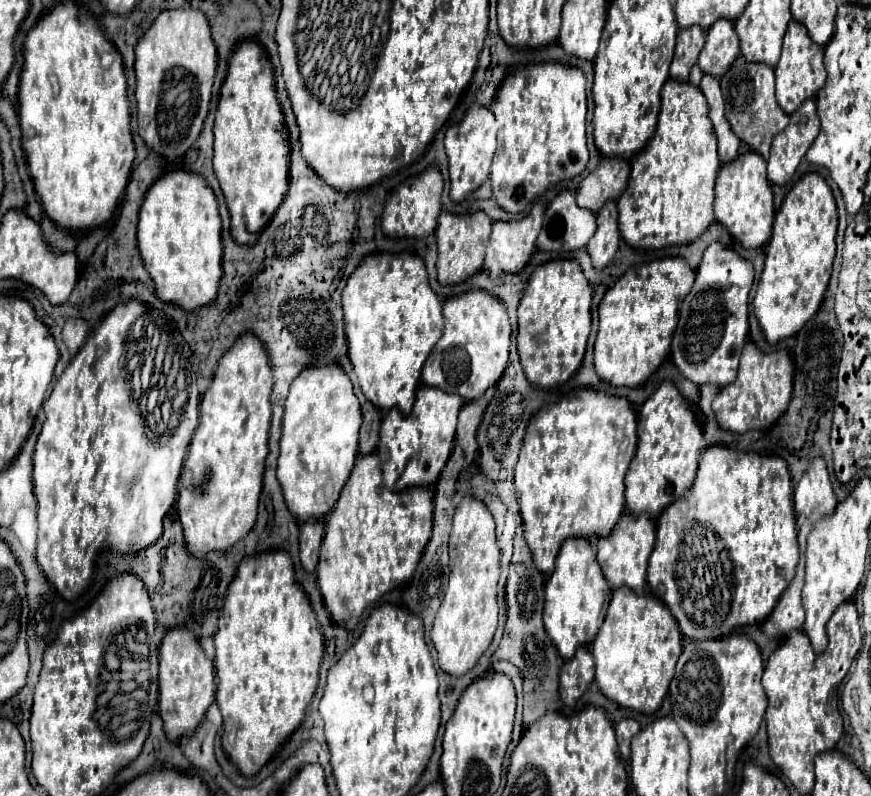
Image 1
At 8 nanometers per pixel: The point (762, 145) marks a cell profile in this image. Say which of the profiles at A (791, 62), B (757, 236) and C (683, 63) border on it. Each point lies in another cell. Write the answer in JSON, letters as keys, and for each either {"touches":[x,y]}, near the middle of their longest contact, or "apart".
{"A":{"touches":[775,94]},"B":{"touches":[756,152]},"C":"apart"}

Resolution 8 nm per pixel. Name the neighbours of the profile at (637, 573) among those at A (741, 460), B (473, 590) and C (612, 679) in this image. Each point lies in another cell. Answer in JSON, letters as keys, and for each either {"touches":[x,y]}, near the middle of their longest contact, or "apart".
{"A":{"touches":[650,555]},"B":"apart","C":{"touches":[631,589]}}

